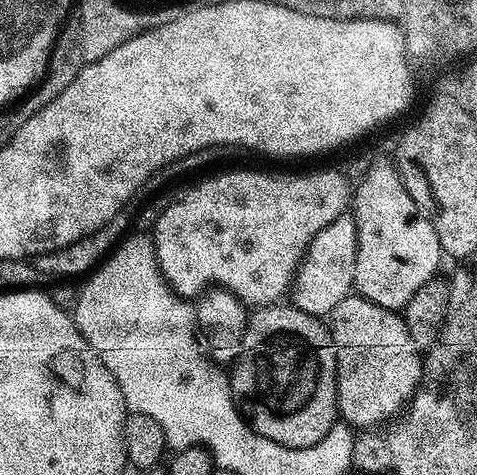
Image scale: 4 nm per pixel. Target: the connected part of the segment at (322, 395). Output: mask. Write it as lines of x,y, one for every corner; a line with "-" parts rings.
277,302
267,306
260,306
248,317
246,334
242,338
240,356
230,372
230,383
232,386
232,399
236,401
236,408
241,416
262,438
270,438
270,442
278,442
287,448
309,448
317,444
337,423
338,409
336,406
336,348
332,344
332,333
329,325
321,317
311,316
288,302

